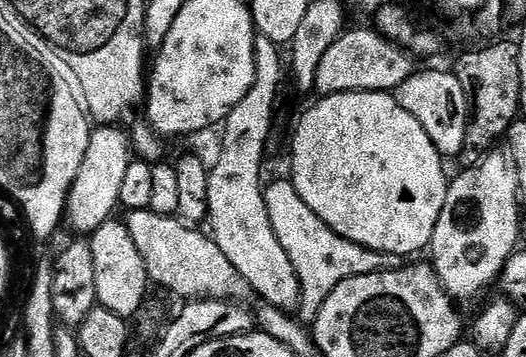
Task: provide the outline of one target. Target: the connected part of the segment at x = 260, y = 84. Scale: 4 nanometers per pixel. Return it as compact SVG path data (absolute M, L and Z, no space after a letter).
M258 34L254 41L254 83L245 97L233 107L221 127L223 139L221 149L214 163L210 166L208 177L208 213L207 227L209 234L221 253L225 254L229 263L233 265L241 277L259 295L262 302L266 302L281 308L285 312L292 312L299 306L300 279L297 277L293 263L288 254L277 240L277 235L270 224L268 211L265 209L263 197L263 159L265 149L273 127L273 115L275 113L275 101L279 93L279 87L285 75L285 67L281 65L278 44L269 41L264 35Z

